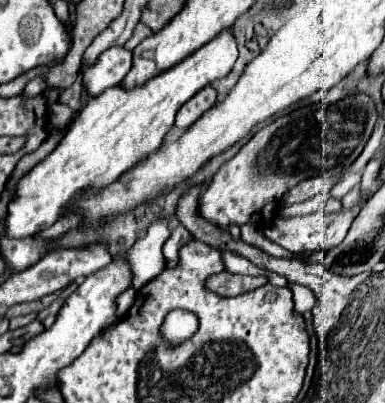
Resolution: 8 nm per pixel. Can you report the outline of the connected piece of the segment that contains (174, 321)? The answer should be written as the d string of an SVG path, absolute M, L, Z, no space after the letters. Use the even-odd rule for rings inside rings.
M175 309L173 313L168 313L165 317L165 335L171 343L189 339L193 331L197 331L197 317L193 313Z

